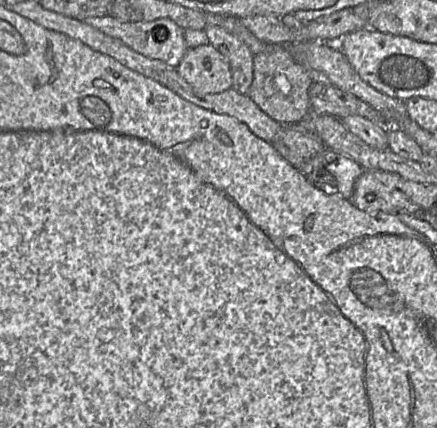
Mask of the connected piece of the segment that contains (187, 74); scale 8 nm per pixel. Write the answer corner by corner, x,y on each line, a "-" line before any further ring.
210,43
188,48
176,69
197,93
216,94
232,88
230,66

